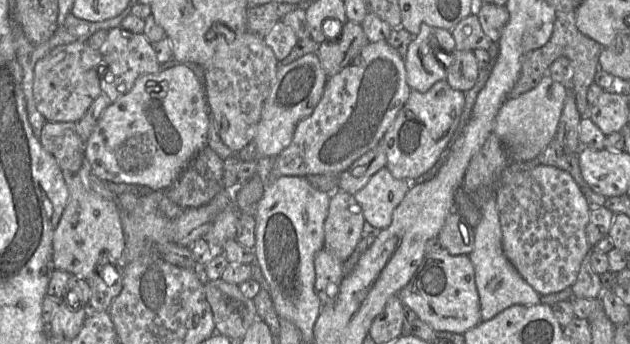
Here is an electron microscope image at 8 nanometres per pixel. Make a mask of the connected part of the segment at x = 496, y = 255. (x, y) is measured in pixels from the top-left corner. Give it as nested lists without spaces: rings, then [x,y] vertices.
[[[494,181],[482,192],[484,199],[482,216],[474,228],[475,243],[469,257],[475,269],[475,281],[480,299],[481,320],[488,321],[512,305],[532,306],[540,302],[540,296],[509,262],[502,248],[502,232],[495,195],[497,183]]]

